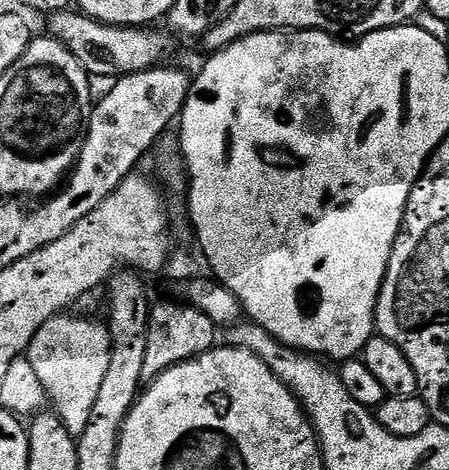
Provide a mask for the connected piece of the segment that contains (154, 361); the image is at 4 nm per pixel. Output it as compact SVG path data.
M165 300L162 304L154 303L149 310L149 325L147 326L147 351L143 361L143 381L154 380L159 374L171 370L171 366L179 366L196 356L210 352L218 343L218 325L214 324L207 314L190 304L173 300Z

